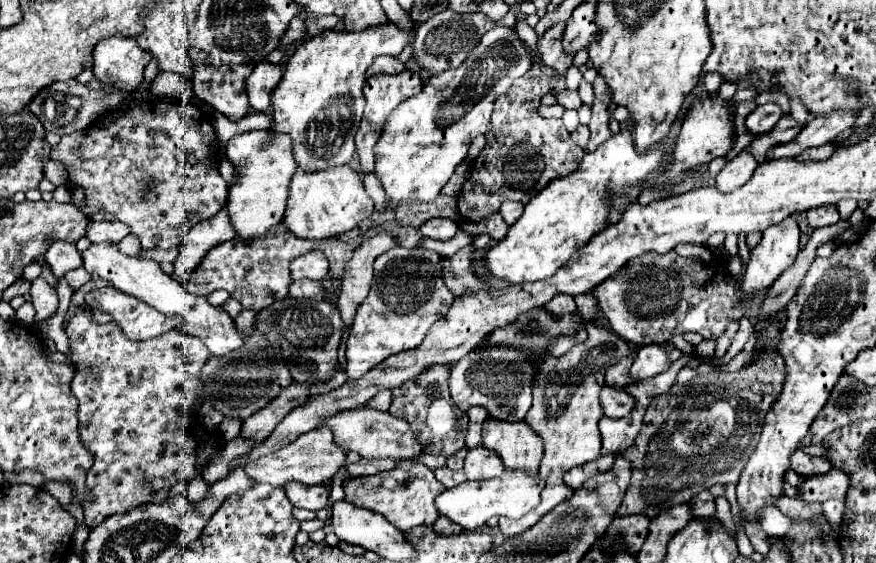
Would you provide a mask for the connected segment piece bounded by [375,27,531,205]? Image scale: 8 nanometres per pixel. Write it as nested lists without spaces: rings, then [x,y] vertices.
[[[493,27],[483,35],[479,45],[471,51],[467,61],[459,69],[443,71],[437,77],[431,77],[423,91],[407,101],[403,101],[387,119],[381,139],[377,143],[377,163],[375,175],[381,181],[389,201],[399,205],[401,201],[431,201],[439,195],[443,185],[451,179],[455,167],[467,157],[467,149],[477,135],[487,131],[487,123],[493,113],[493,103],[497,95],[507,93],[511,83],[525,75],[531,69],[531,57],[521,43],[515,29]]]

